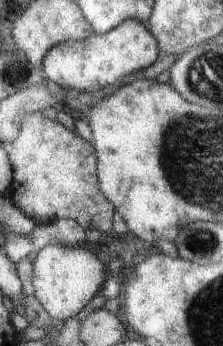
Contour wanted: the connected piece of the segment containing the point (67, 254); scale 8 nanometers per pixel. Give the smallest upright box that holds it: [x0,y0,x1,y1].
[32,242,104,324]

